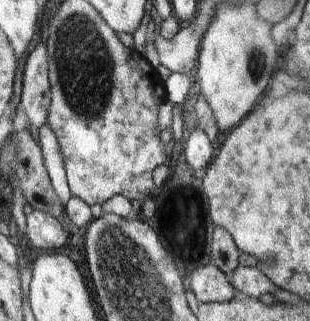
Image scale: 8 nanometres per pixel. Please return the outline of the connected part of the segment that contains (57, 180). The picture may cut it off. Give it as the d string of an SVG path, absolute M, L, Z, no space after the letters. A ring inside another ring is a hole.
M43 124L41 128L38 128L35 135L43 155L45 170L53 185L53 190L57 193L62 204L65 205L72 197L72 194L66 177L65 164L63 164L63 156L61 156L57 137L47 124Z

